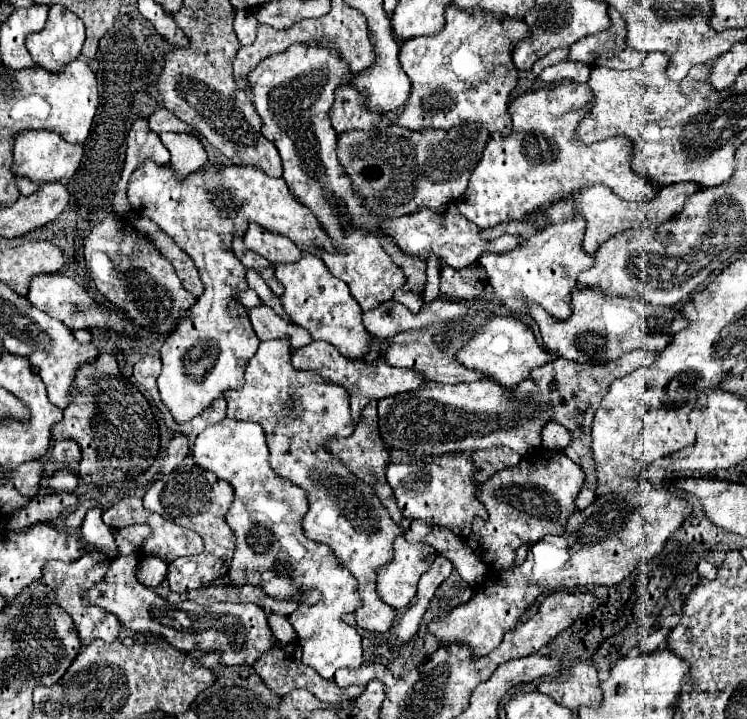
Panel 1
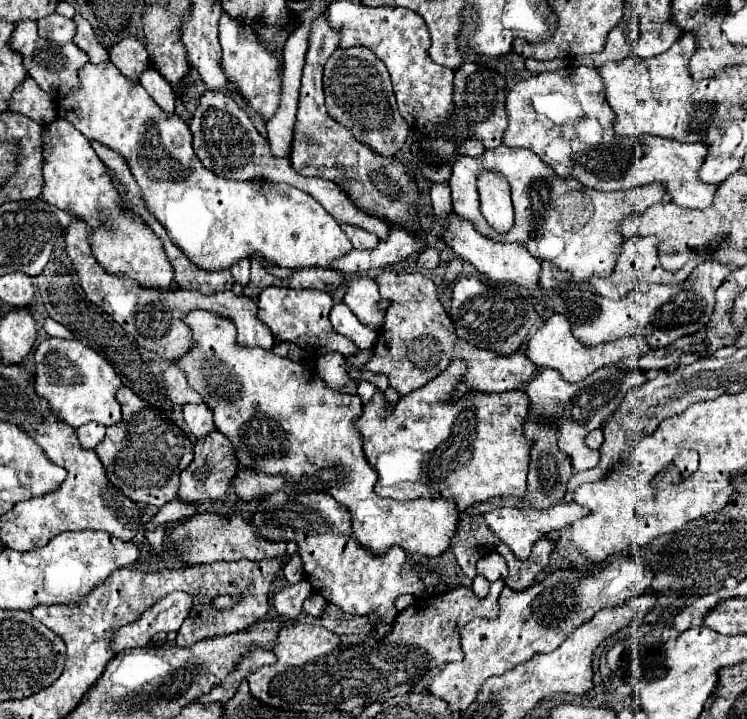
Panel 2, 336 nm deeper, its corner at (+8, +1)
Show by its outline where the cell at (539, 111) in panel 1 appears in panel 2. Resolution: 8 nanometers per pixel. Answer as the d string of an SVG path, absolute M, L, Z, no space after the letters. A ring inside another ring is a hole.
M567 66L521 80L507 92L505 112L509 124L503 132L503 144L533 150L559 178L573 176L593 190L627 190L659 182L681 208L703 210L713 202L713 190L717 186L697 178L697 170L707 154L705 144L681 144L659 136L617 136L611 124L613 110L605 102L603 82L595 68ZM563 110L567 110L567 116L561 114ZM551 144L553 150L557 144L557 160L551 154Z

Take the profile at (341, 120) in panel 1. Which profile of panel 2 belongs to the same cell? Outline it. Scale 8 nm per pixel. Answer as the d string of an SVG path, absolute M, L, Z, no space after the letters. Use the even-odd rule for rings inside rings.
M355 46L349 50L337 48L325 64L323 90L327 114L349 128L359 142L367 144L381 156L395 156L401 150L409 132L409 124L397 110L385 64L381 64L371 50L365 50L363 46Z

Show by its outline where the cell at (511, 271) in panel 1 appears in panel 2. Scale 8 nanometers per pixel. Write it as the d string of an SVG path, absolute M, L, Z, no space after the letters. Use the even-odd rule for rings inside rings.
M499 146L485 150L477 158L463 156L453 164L453 174L449 180L453 212L469 220L475 230L495 242L517 242L523 244L531 256L551 262L561 272L569 272L569 282L589 282L591 276L609 276L613 272L623 236L617 234L617 222L627 214L645 212L649 206L657 204L665 196L661 184L647 184L631 190L617 192L595 192L579 182L557 178L537 154L525 148ZM483 170L501 174L511 188L513 208L515 208L515 226L507 234L497 234L489 228L485 218L479 212L479 192L477 180Z

